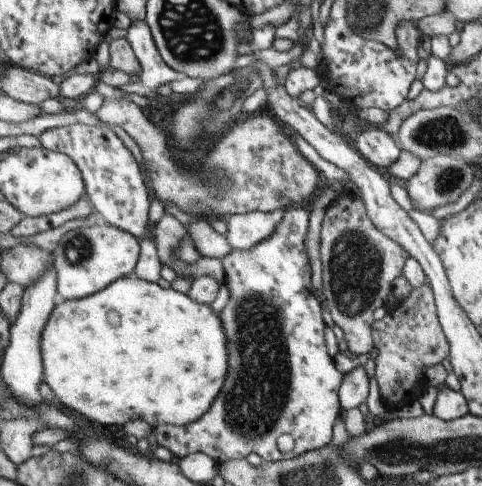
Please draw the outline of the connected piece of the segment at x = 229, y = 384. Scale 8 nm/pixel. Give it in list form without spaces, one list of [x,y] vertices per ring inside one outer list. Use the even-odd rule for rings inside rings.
[[[291,206],[287,208],[281,220],[273,227],[271,234],[254,244],[247,250],[233,249],[229,251],[223,258],[220,258],[222,269],[224,272],[224,285],[229,290],[229,298],[223,307],[218,312],[223,332],[226,338],[226,353],[227,353],[227,368],[224,374],[224,381],[220,391],[216,394],[214,401],[209,405],[209,408],[194,421],[184,425],[160,424],[155,430],[155,442],[157,445],[165,447],[172,455],[181,458],[194,452],[202,452],[212,458],[218,465],[227,459],[242,459],[249,454],[255,452],[260,456],[263,462],[280,461],[281,459],[296,457],[303,452],[322,449],[329,441],[332,435],[332,424],[335,417],[340,414],[341,408],[338,401],[338,388],[342,381],[343,375],[337,371],[333,365],[333,358],[325,351],[325,342],[323,334],[325,334],[325,324],[321,319],[321,306],[310,286],[311,267],[308,259],[308,252],[304,247],[308,223],[307,210],[303,208]],[[283,436],[291,436],[291,448],[288,452],[283,453],[279,450],[279,440]]]

